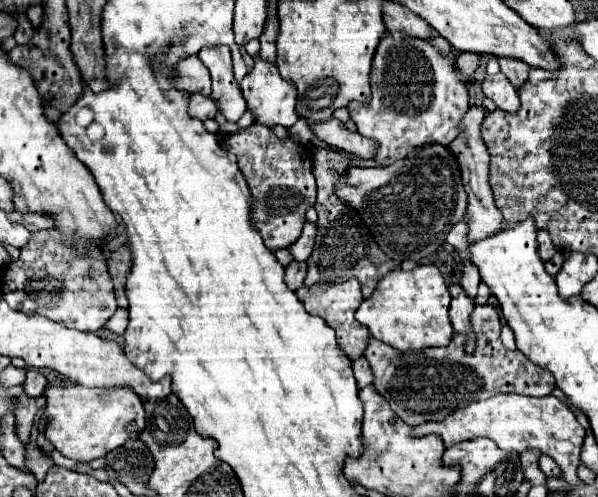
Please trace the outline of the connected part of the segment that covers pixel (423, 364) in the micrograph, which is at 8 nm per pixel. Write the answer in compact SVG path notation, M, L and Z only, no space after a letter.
M476 305L472 311L472 335L476 337L476 351L464 353L464 337L454 337L448 347L430 347L412 351L412 377L410 353L402 353L370 339L366 359L374 373L376 391L392 405L400 419L412 427L424 421L440 421L456 407L488 399L498 393L518 393L530 397L546 397L556 389L556 379L546 369L532 365L524 353L508 351L500 339L500 315L492 305Z

